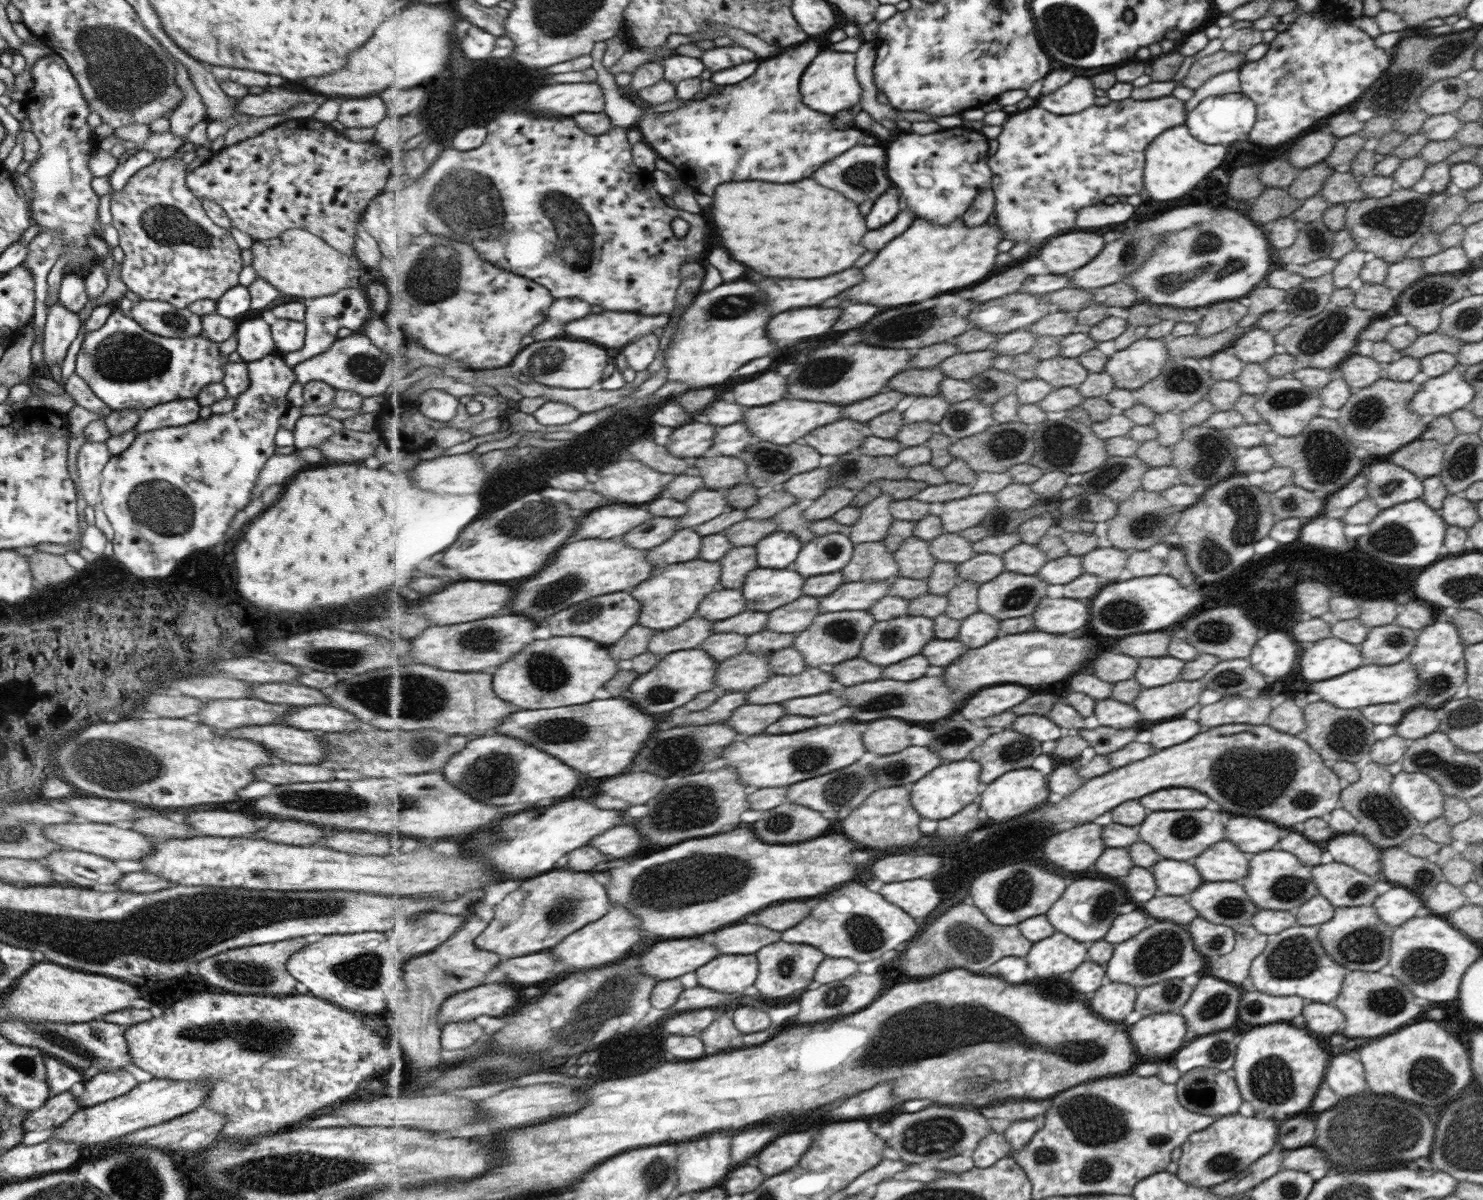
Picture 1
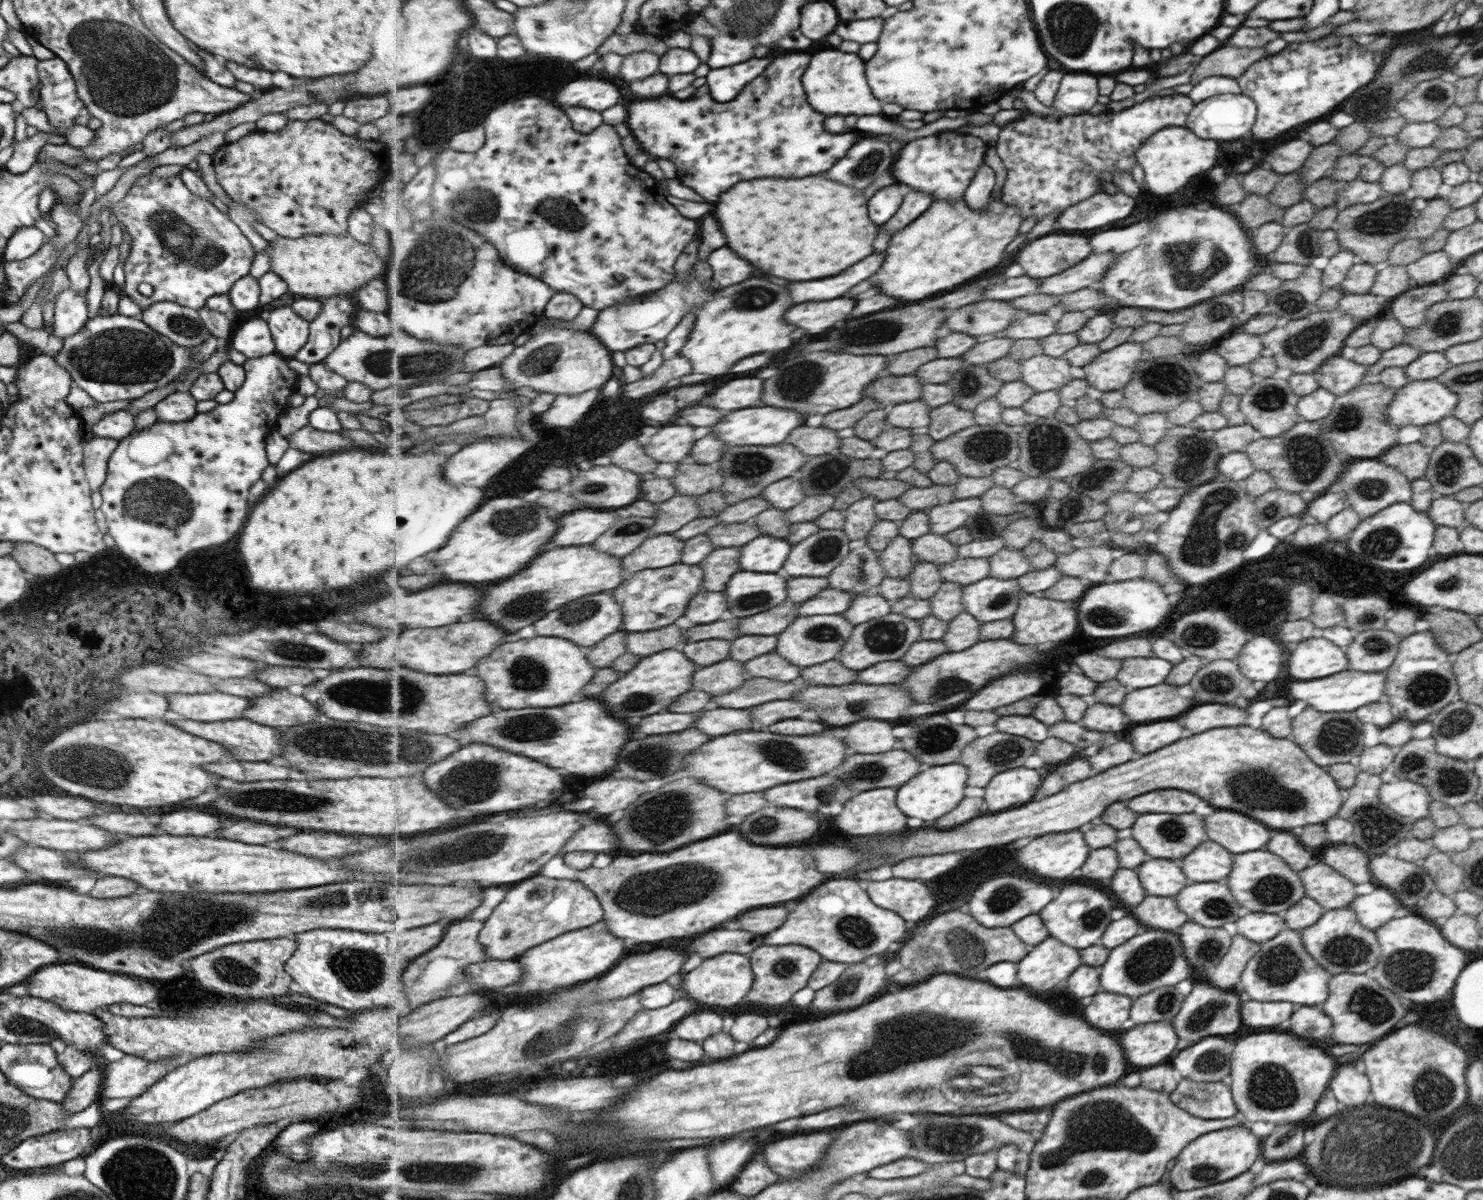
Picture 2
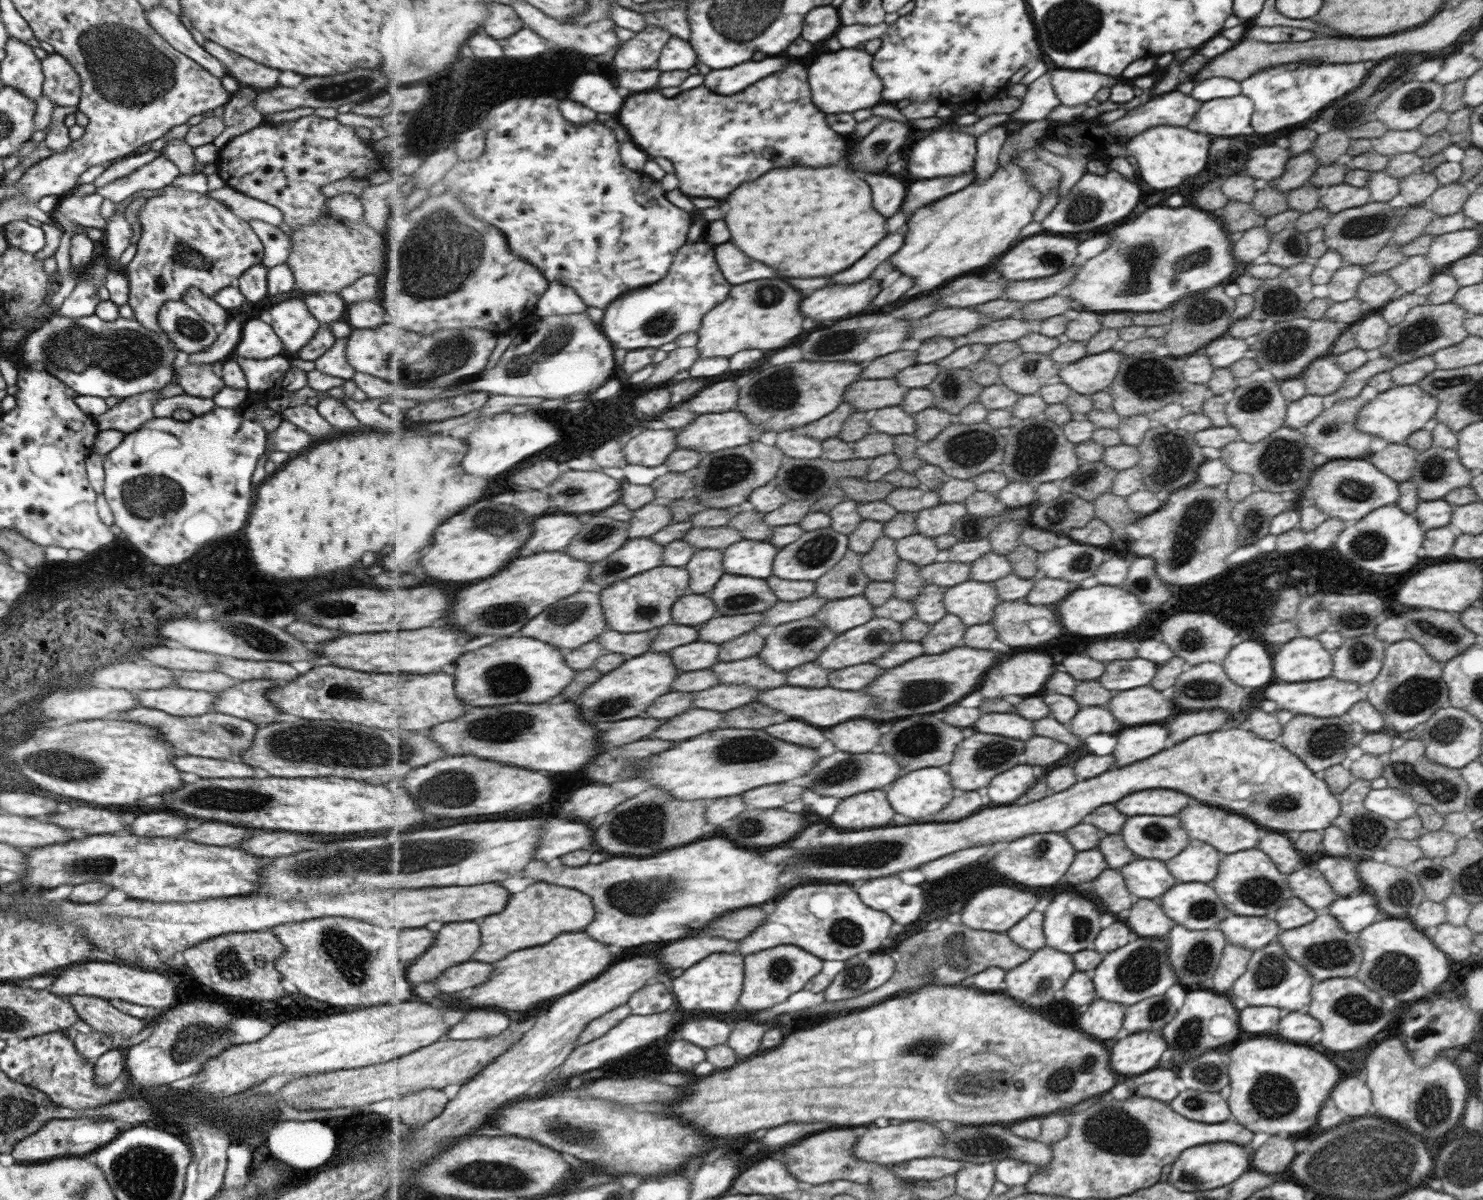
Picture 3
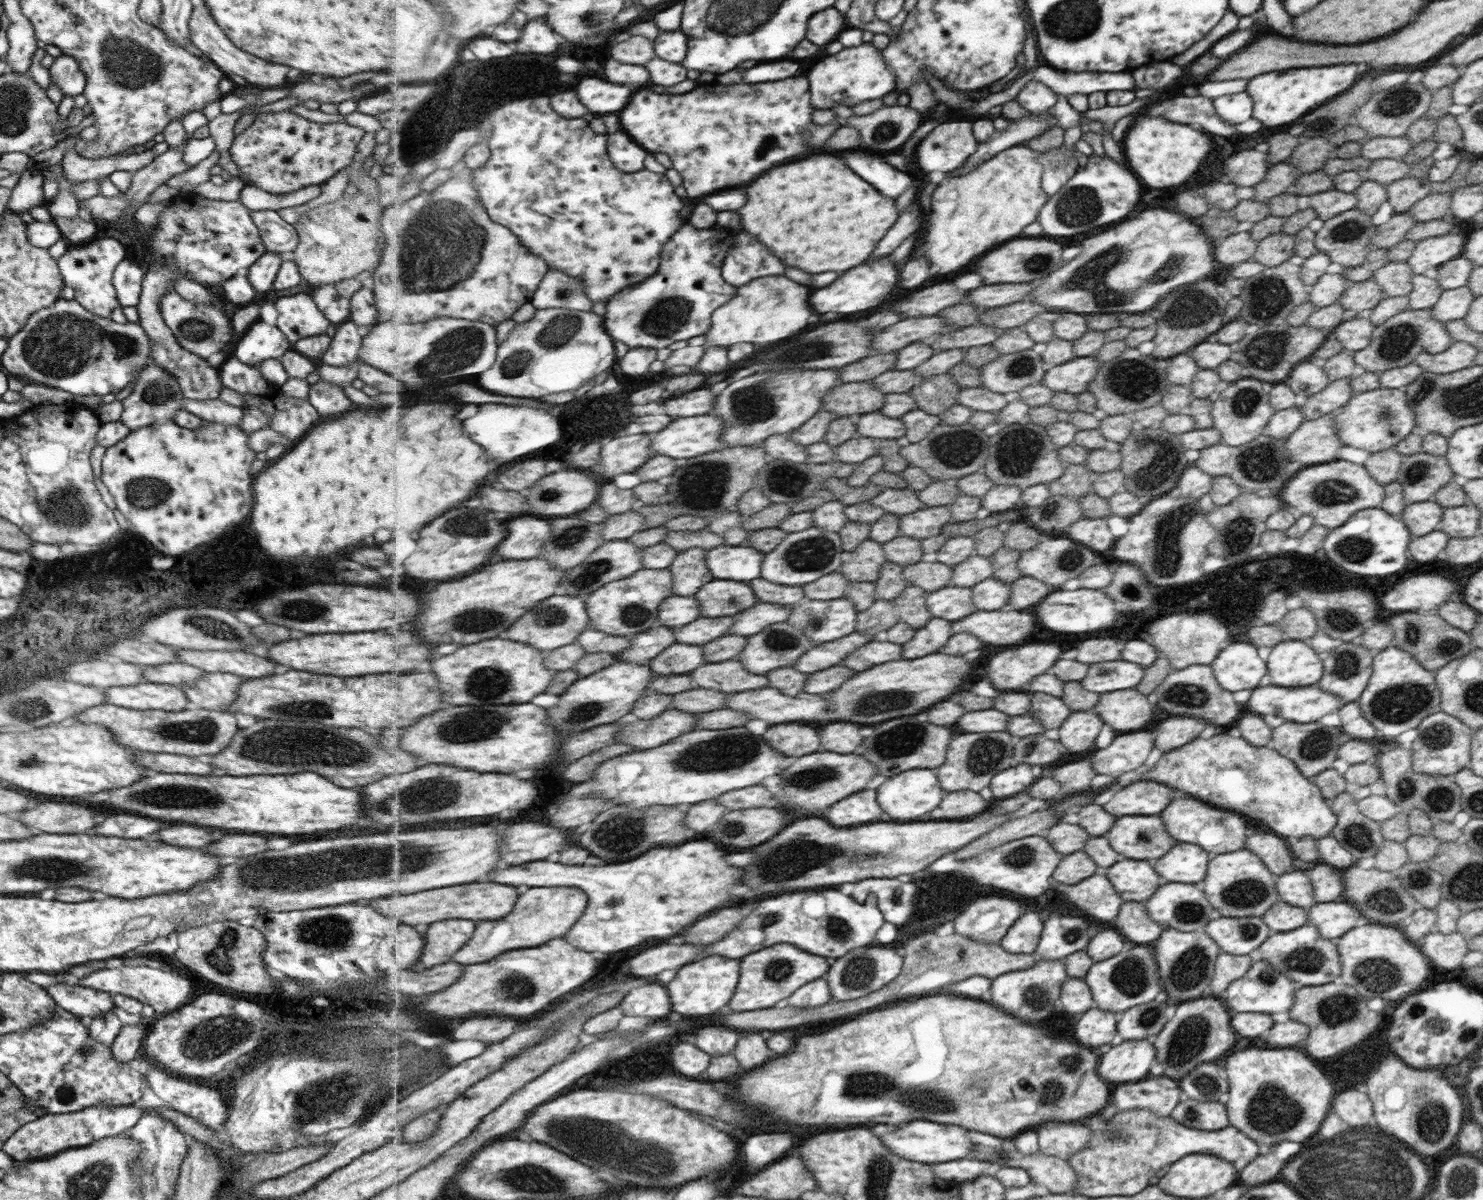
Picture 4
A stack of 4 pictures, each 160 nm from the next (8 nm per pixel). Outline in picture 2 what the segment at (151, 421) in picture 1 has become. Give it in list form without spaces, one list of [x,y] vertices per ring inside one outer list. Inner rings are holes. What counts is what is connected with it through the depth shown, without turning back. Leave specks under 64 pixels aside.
[[[178,392],[167,395],[154,404],[156,421],[183,422],[189,420],[196,412],[196,400],[187,392]]]

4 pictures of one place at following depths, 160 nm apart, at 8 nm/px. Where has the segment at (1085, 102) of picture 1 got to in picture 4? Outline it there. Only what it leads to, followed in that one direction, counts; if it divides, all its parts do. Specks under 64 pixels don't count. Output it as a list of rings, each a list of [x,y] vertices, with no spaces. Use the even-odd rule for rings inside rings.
[[[1039,66],[1033,80],[1039,80],[1055,90],[1055,94],[1091,94],[1091,92],[1109,92],[1109,90],[1133,90],[1133,78],[1123,72],[1057,72],[1051,68]]]

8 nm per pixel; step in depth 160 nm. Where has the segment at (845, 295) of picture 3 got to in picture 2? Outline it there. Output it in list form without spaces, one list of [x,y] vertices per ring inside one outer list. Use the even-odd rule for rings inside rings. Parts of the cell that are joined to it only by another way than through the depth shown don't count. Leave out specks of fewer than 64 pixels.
[[[837,298],[827,302],[807,302],[789,310],[789,322],[795,326],[803,326],[809,334],[821,334],[835,326],[835,322],[847,320],[851,316],[851,308],[855,308],[853,298]]]

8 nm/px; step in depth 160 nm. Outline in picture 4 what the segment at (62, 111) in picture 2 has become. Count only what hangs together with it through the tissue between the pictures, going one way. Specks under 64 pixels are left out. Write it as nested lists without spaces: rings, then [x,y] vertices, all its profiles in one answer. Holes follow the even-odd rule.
[[[59,55],[53,59],[48,69],[50,81],[59,88],[61,96],[75,97],[82,94],[85,84],[85,75],[78,67],[77,61],[67,55]]]

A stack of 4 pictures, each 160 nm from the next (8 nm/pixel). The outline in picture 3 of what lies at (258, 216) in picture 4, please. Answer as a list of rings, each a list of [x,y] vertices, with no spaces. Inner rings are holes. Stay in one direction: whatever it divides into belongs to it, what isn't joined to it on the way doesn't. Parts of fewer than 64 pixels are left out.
[[[249,220],[249,226],[262,245],[260,263],[267,268],[284,263],[291,250],[291,240],[278,226],[267,224],[262,220]]]

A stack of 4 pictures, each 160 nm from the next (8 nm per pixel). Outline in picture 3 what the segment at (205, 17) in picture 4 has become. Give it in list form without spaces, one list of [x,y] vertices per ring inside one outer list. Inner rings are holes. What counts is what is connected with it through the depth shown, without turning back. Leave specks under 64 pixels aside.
[[[179,13],[178,20],[191,34],[192,40],[201,46],[205,52],[214,56],[220,62],[220,65],[225,68],[226,74],[235,78],[241,86],[271,88],[271,86],[277,84],[279,70],[271,70],[271,68],[255,64],[255,62],[251,62],[247,58],[239,58],[239,54],[231,54],[229,50],[223,50],[223,47],[216,45],[215,42],[205,40],[195,28],[191,28],[189,18],[185,15],[185,13]]]

